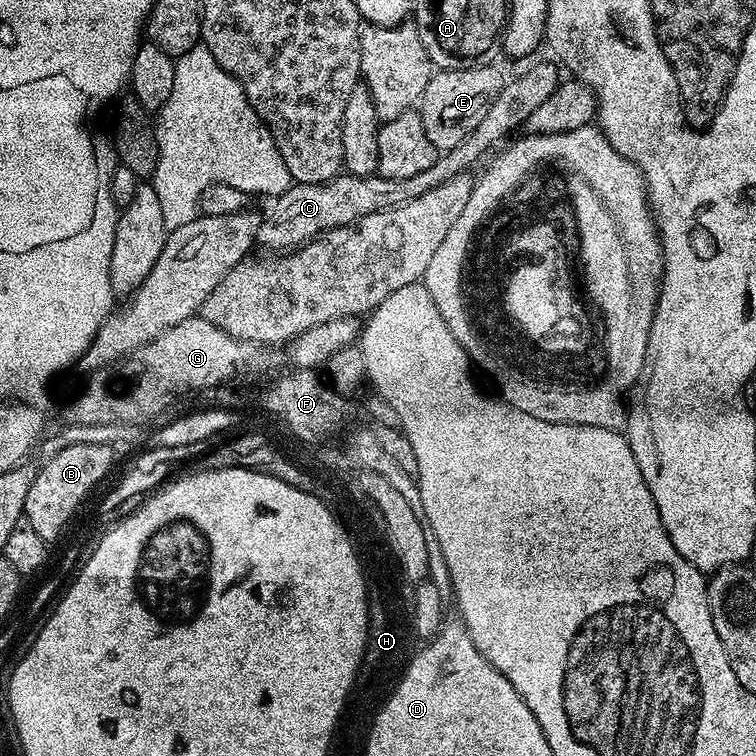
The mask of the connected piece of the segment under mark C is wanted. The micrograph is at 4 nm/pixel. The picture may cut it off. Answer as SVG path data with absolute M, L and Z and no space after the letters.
M555 63L552 64L536 64L533 68L526 69L517 80L509 79L498 94L498 98L492 100L486 118L482 118L482 122L474 126L472 133L458 146L437 155L434 166L422 170L422 174L414 174L414 178L386 178L379 174L374 176L341 174L325 184L293 183L292 187L275 197L273 204L276 205L269 210L268 216L266 212L261 219L256 235L257 243L262 248L263 246L268 248L269 253L287 254L304 247L324 232L329 232L331 228L341 228L366 214L414 202L414 198L422 198L426 190L434 190L434 186L442 186L444 182L463 177L467 173L464 172L467 168L472 168L479 162L483 152L490 151L499 140L507 141L519 124L520 127L527 125L530 114L534 114L534 110L538 110L538 106L542 106L542 102L546 102L550 94L554 94L554 90L562 82L562 75L560 76L561 69Z

